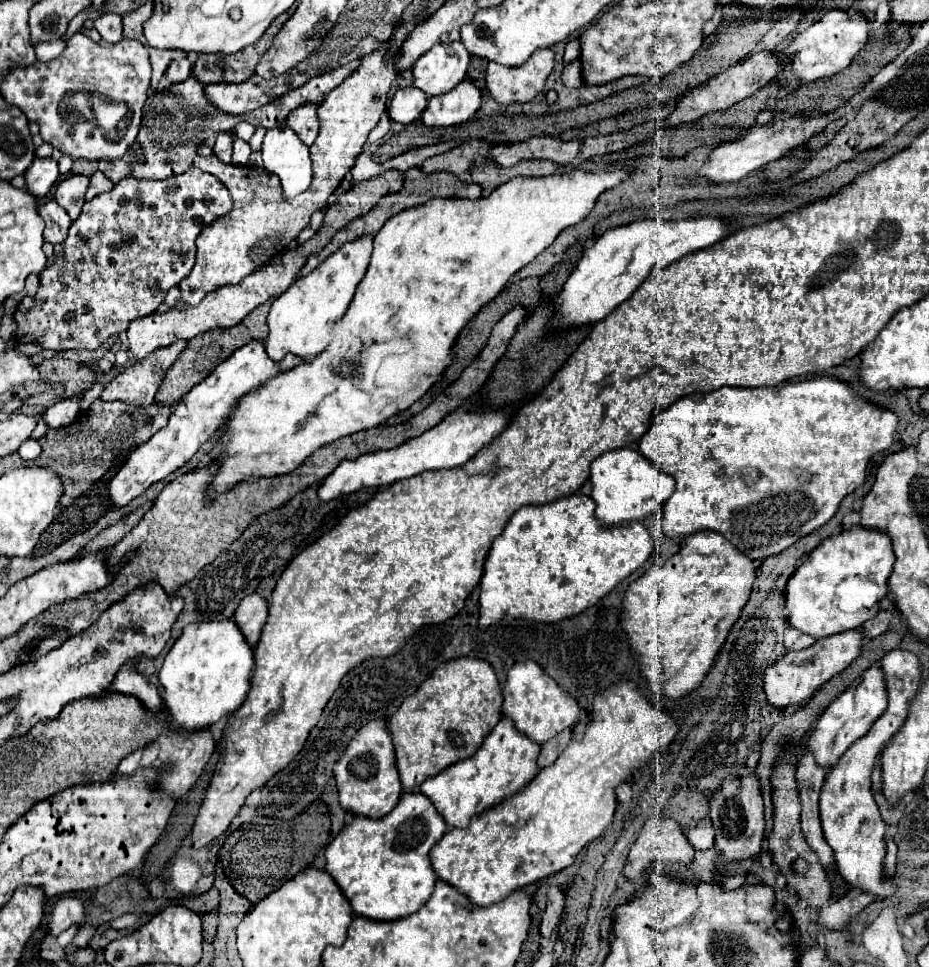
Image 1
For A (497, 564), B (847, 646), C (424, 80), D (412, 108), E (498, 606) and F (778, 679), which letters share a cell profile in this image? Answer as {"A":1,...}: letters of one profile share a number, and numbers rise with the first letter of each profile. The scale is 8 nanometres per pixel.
{"A":1,"B":2,"C":3,"D":4,"E":1,"F":2}

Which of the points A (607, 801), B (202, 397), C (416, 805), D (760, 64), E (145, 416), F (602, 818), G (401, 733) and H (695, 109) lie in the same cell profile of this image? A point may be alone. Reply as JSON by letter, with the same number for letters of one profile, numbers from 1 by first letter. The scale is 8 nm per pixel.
{"A":1,"B":2,"C":3,"D":4,"E":5,"F":1,"G":6,"H":4}

